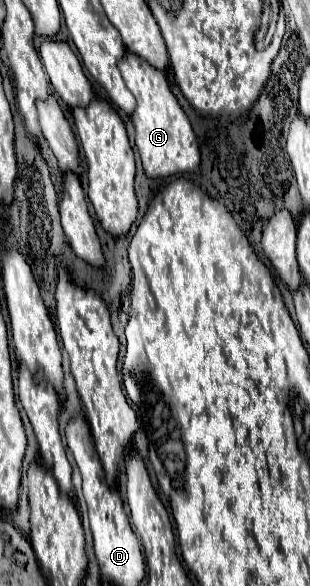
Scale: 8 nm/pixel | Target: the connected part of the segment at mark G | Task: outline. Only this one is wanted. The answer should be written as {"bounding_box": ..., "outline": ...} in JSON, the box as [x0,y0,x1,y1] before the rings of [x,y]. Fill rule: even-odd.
{"bounding_box":[119,54,199,178],"outline":[[[125,54],[119,62],[125,86],[133,92],[137,108],[131,116],[135,126],[135,146],[141,156],[141,164],[147,178],[165,178],[177,172],[199,172],[199,148],[195,144],[193,128],[179,106],[177,98],[169,90],[169,82],[163,72],[153,70],[143,58]]]}

